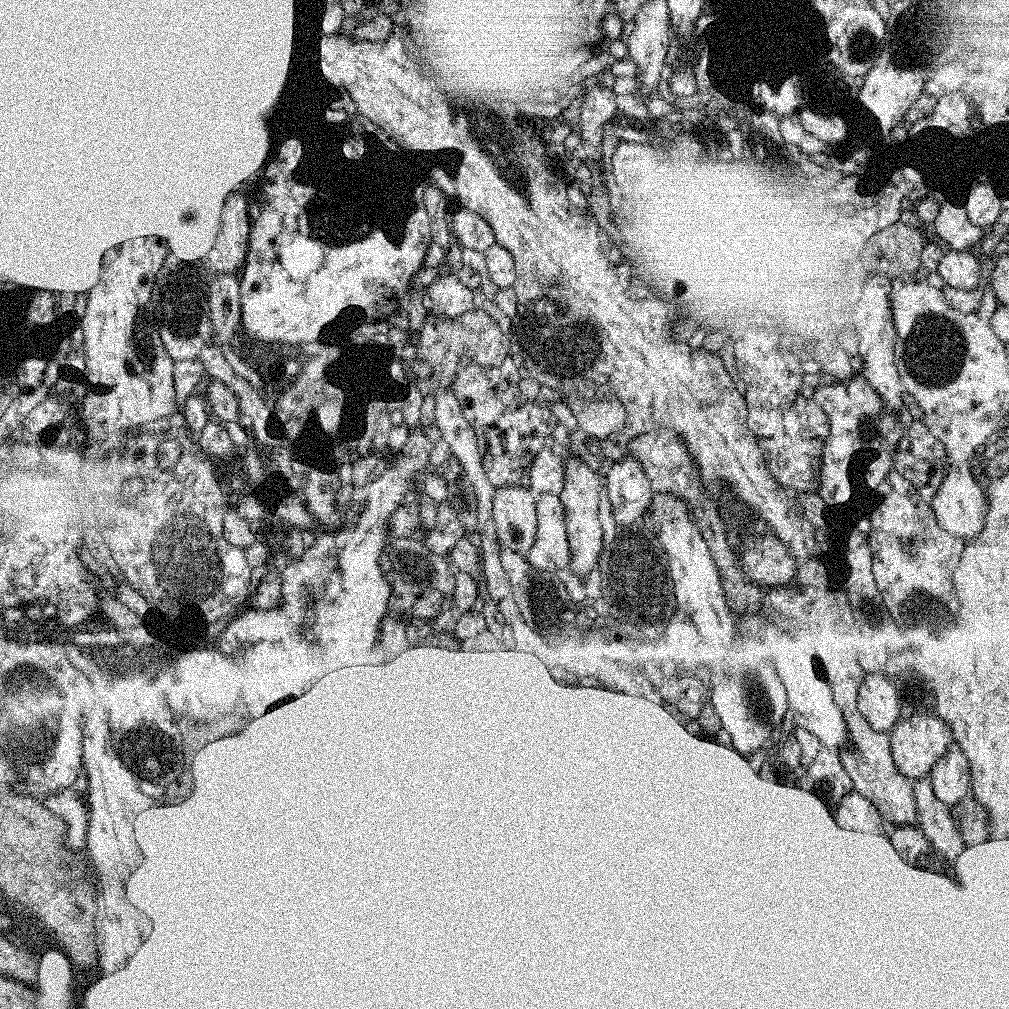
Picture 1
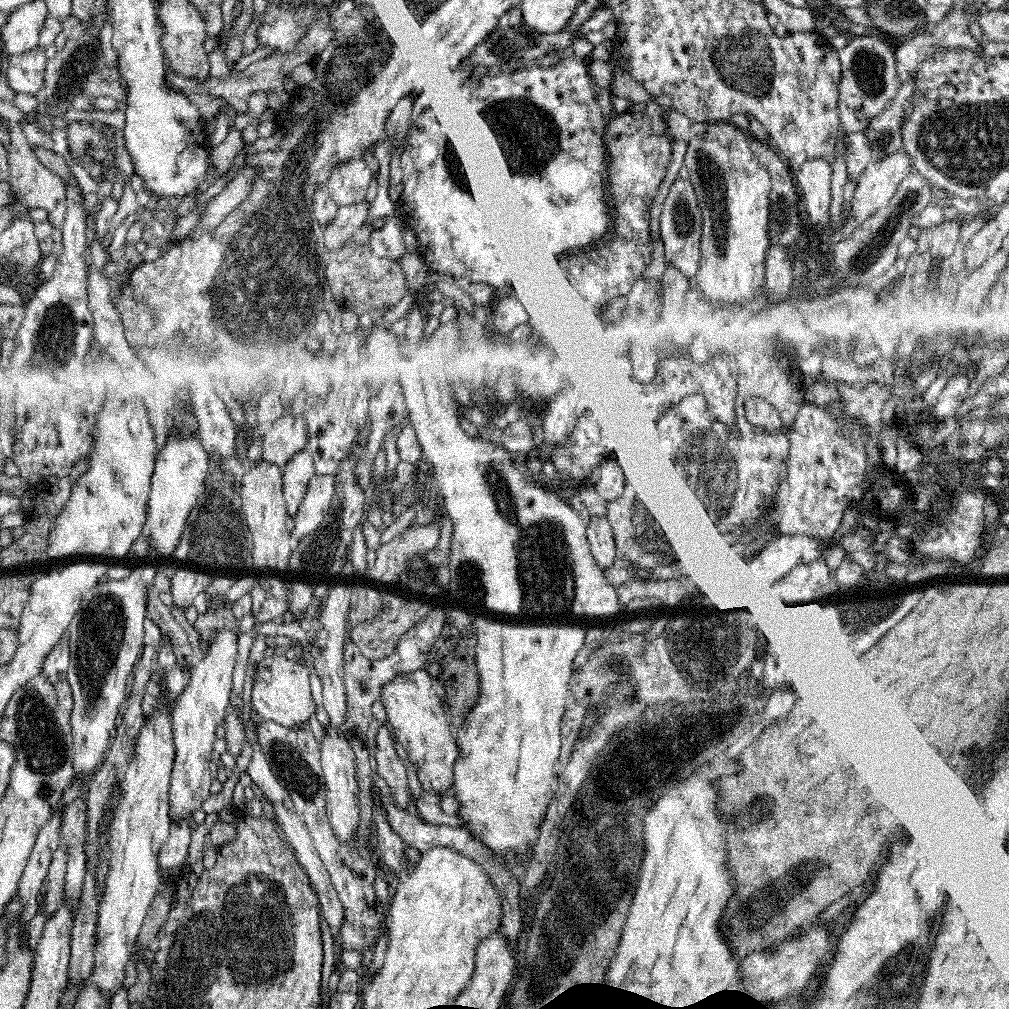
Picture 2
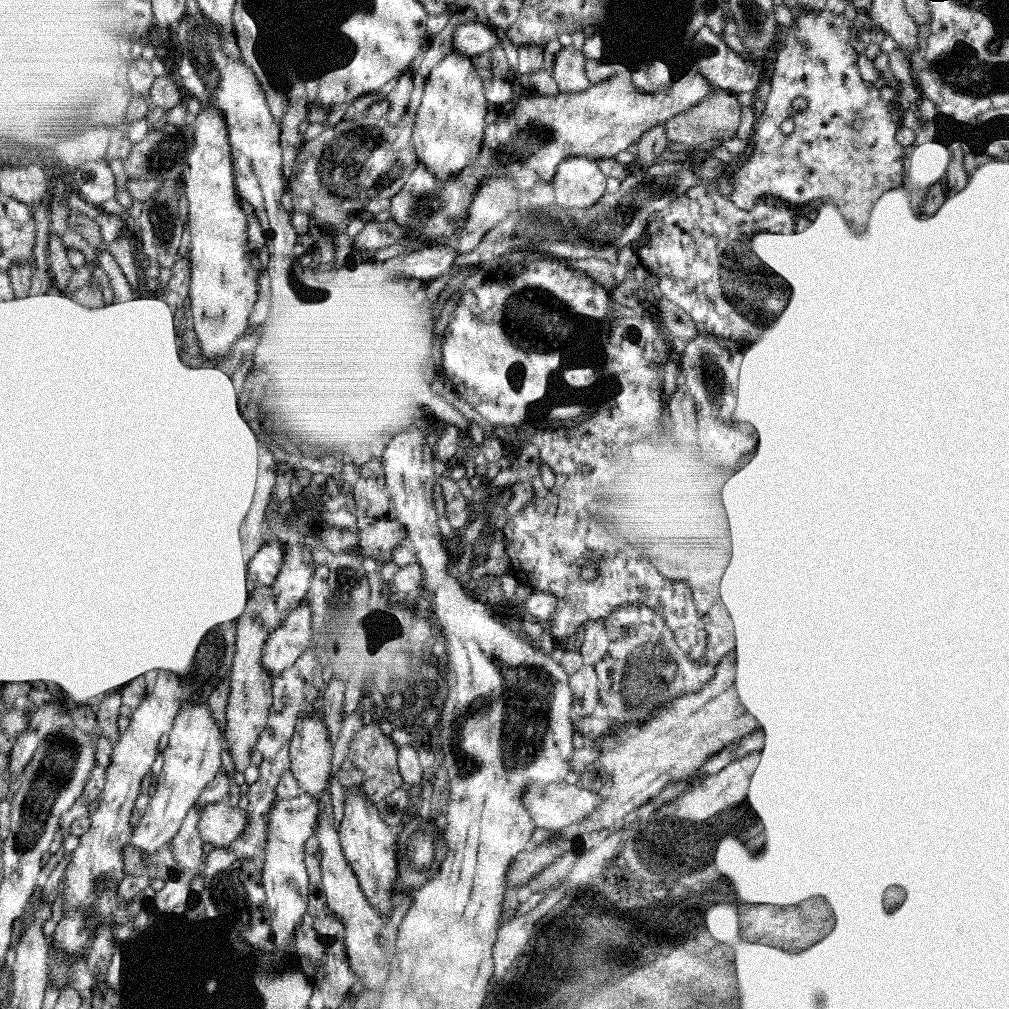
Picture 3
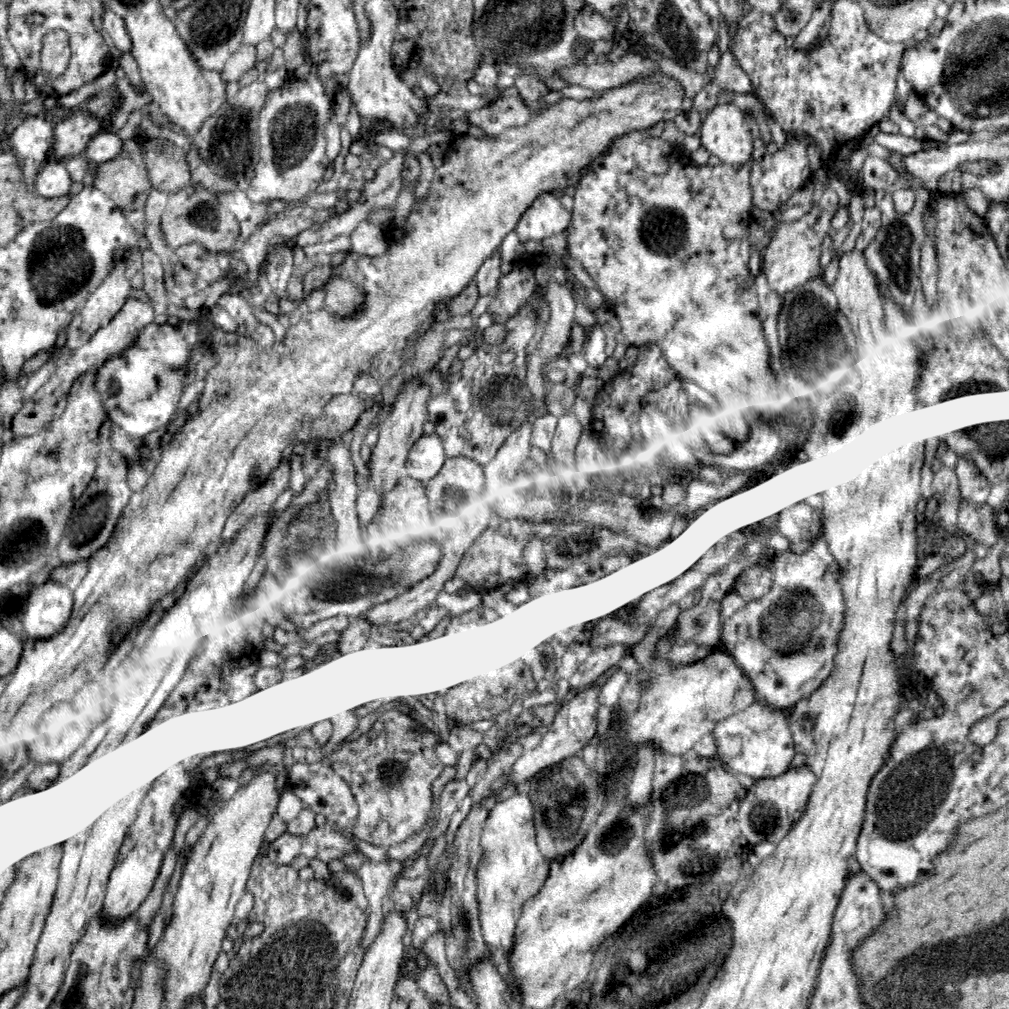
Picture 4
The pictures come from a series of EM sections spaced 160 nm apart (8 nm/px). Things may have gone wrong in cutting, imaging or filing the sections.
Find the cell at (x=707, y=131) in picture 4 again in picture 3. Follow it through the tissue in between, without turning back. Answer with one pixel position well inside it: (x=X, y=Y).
(x=578, y=183)

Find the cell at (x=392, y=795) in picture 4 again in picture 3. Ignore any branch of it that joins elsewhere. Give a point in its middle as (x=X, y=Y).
(x=220, y=825)

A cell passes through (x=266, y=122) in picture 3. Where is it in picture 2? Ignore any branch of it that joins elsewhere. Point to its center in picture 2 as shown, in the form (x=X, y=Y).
(x=186, y=30)

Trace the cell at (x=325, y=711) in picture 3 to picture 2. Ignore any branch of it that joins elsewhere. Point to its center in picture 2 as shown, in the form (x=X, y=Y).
(x=327, y=654)

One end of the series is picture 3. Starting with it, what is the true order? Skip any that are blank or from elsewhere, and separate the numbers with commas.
3, 2, 1, 4

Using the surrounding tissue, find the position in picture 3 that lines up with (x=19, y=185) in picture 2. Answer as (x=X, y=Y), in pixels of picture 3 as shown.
(x=78, y=278)

